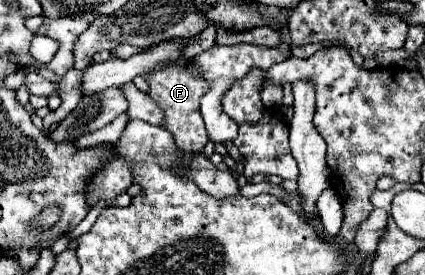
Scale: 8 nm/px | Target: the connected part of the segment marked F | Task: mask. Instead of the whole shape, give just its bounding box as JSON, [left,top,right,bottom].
[146,61,208,153]

